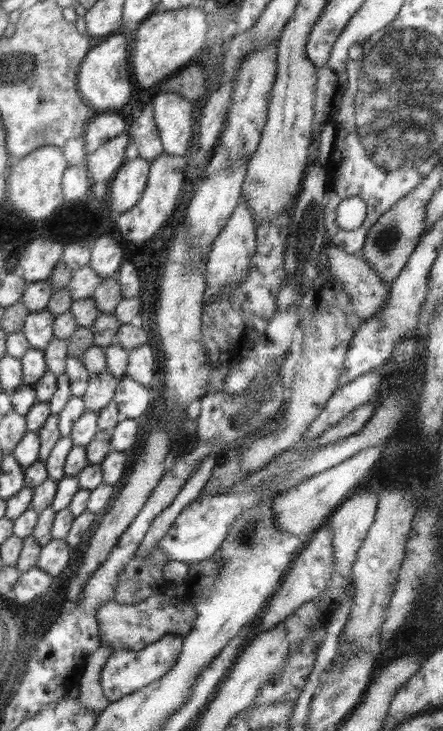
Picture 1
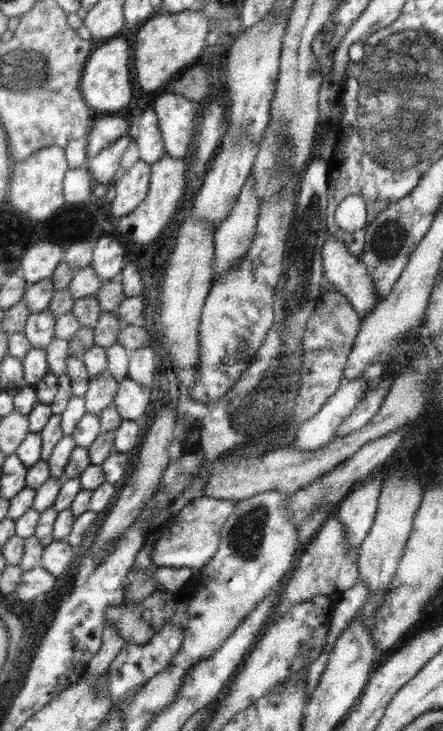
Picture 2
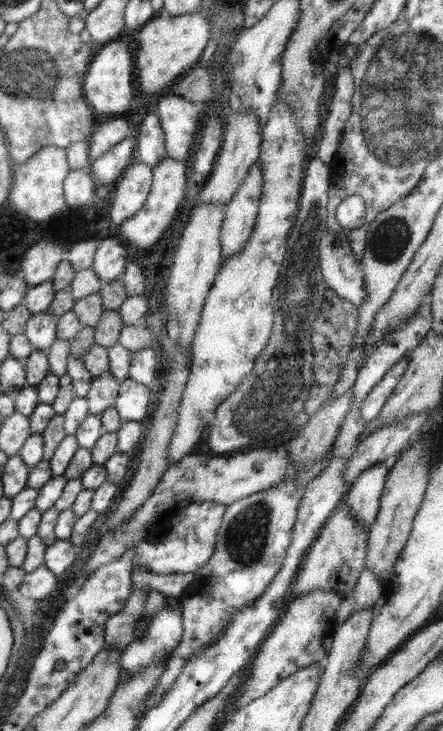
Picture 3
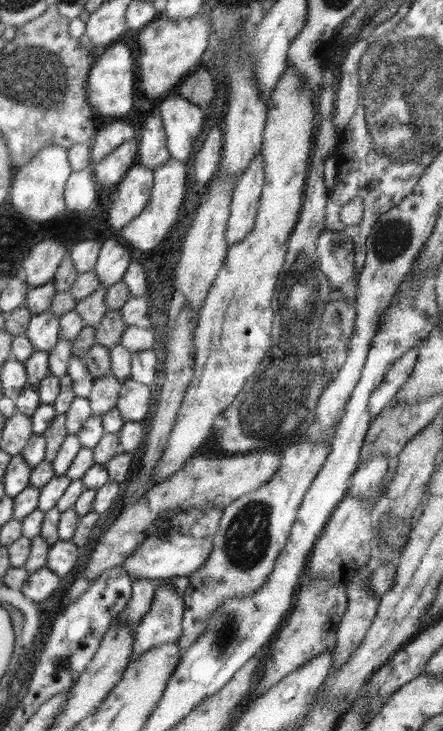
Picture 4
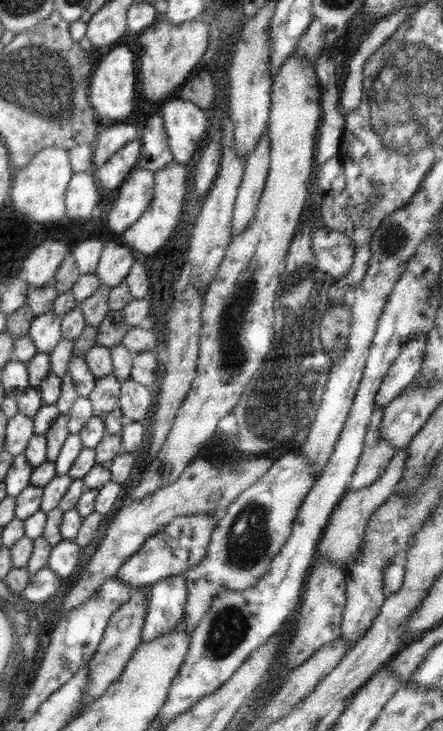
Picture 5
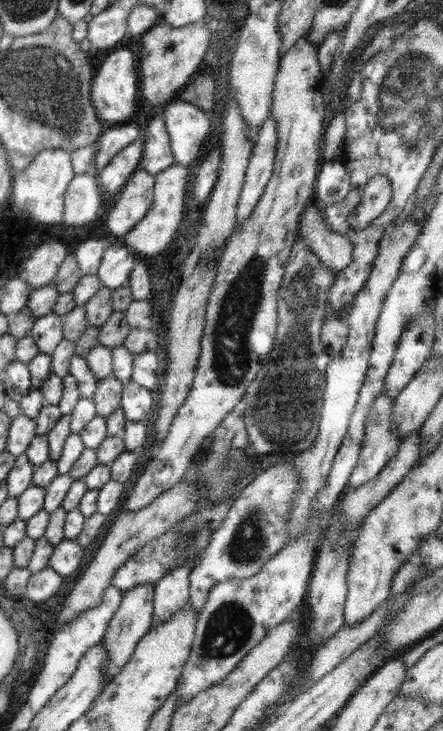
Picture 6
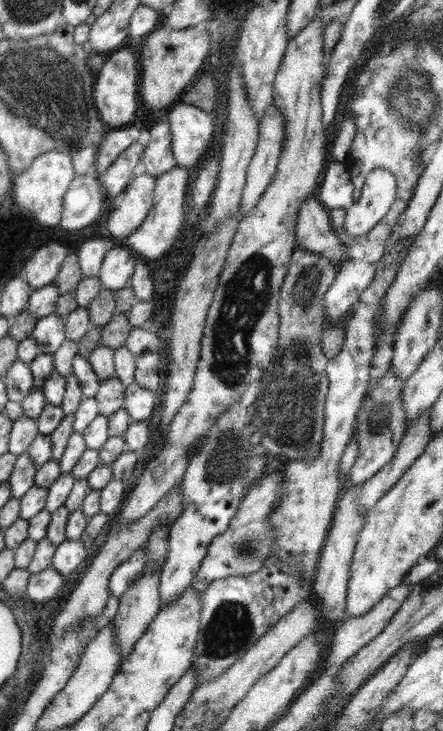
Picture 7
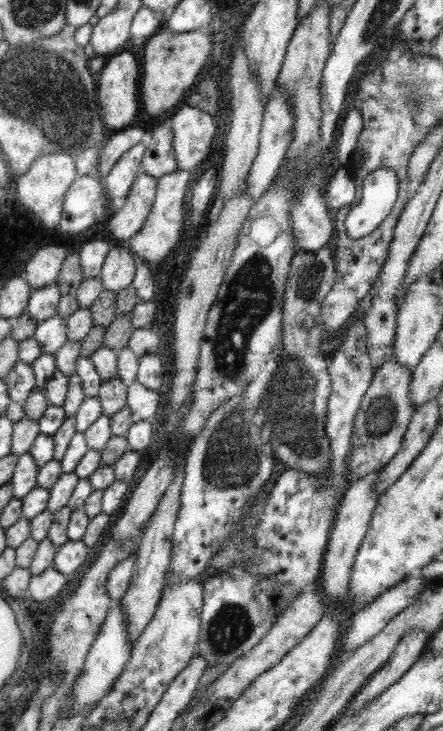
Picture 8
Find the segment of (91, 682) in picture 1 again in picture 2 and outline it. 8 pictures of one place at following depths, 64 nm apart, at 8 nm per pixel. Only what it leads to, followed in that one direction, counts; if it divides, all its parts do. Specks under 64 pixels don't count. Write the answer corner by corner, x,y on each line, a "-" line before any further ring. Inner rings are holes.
106,620
103,627
102,644
100,650
90,658
84,677
90,682
92,678
103,675
111,662
125,645
125,640
114,622

